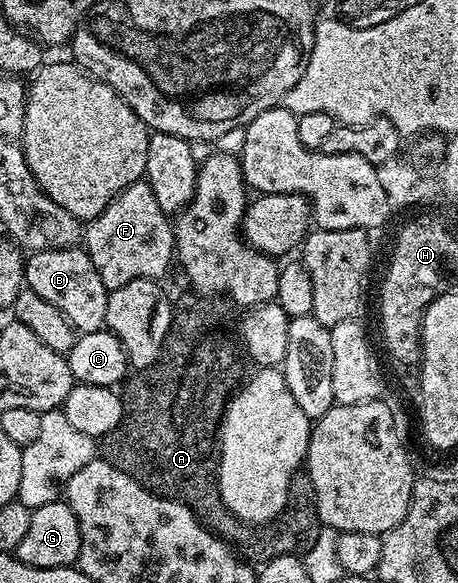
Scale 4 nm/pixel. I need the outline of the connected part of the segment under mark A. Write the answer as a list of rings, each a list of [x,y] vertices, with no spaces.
[[[186,291],[179,301],[177,298],[173,302],[173,306],[172,323],[158,361],[152,363],[152,367],[131,372],[121,386],[122,418],[104,438],[105,460],[111,461],[120,471],[124,471],[124,475],[140,483],[140,487],[144,487],[149,493],[188,506],[198,516],[198,522],[203,527],[221,537],[247,563],[265,563],[277,557],[305,554],[316,543],[317,535],[323,527],[316,511],[316,495],[309,473],[295,473],[292,503],[284,507],[279,517],[263,525],[247,525],[222,502],[218,487],[218,434],[226,406],[236,386],[243,380],[242,361],[244,362],[239,338],[230,334],[231,306],[221,296],[193,291]]]

